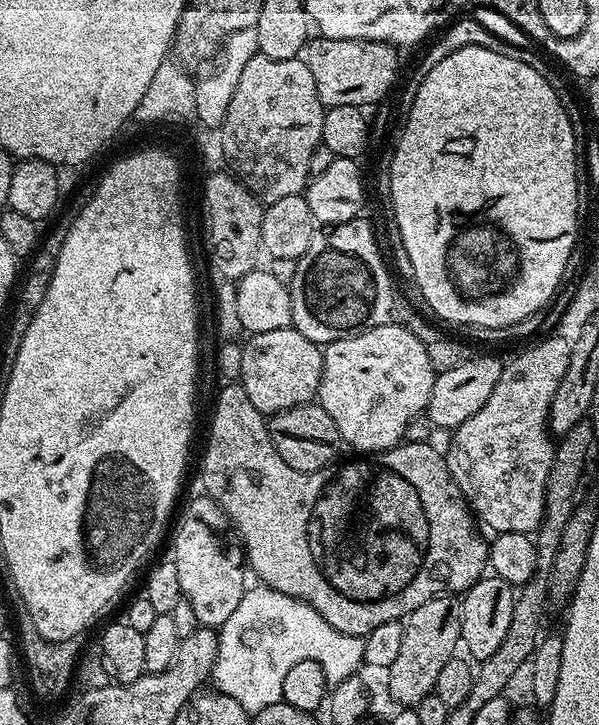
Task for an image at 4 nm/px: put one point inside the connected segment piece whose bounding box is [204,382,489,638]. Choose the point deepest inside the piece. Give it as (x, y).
(368, 541)

